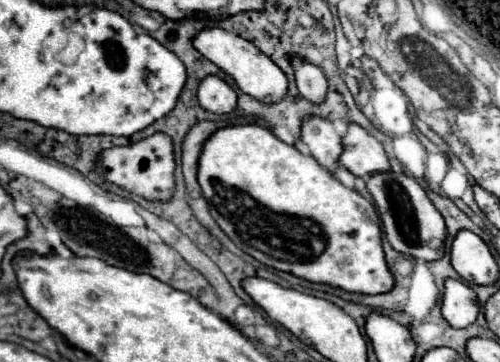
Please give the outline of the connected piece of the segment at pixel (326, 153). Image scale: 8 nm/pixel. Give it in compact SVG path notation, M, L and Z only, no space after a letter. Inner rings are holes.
M307 116L301 122L301 142L309 148L311 156L325 166L327 170L333 170L337 164L337 158L341 154L341 136L335 130L333 122L323 116Z

